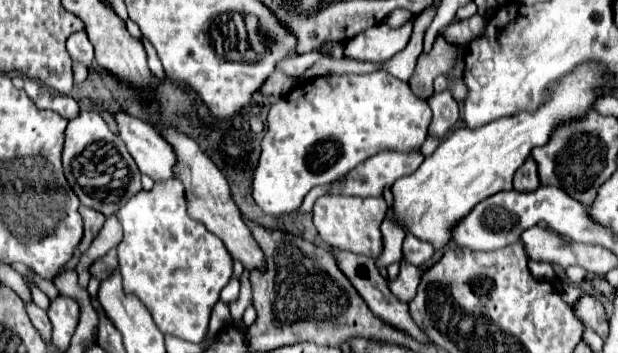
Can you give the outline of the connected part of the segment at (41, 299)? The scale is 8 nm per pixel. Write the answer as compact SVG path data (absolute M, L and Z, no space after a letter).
M25 277L23 279L26 286L30 288L30 294L32 294L32 302L36 302L40 308L48 308L48 302L50 302L50 300L48 300L48 296L46 296L46 294L44 294L44 292L42 292L42 290L36 286L36 284L28 282Z

